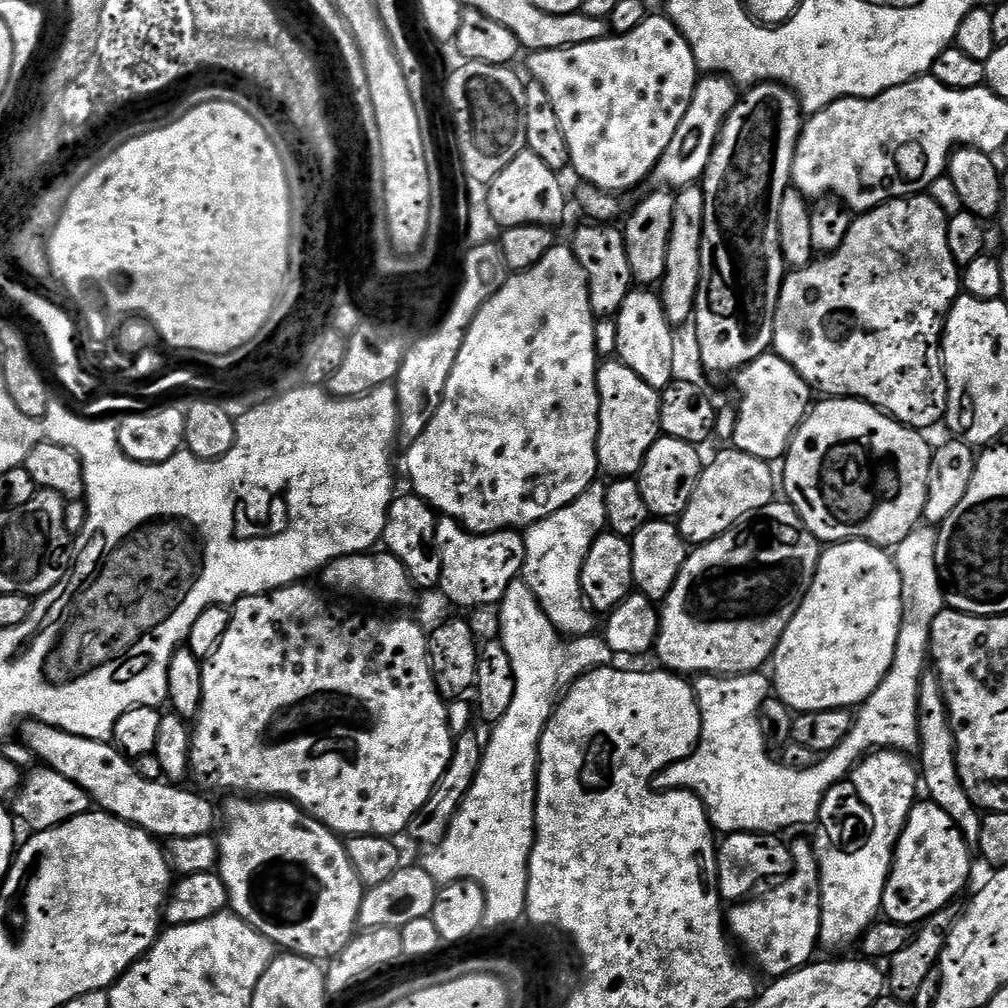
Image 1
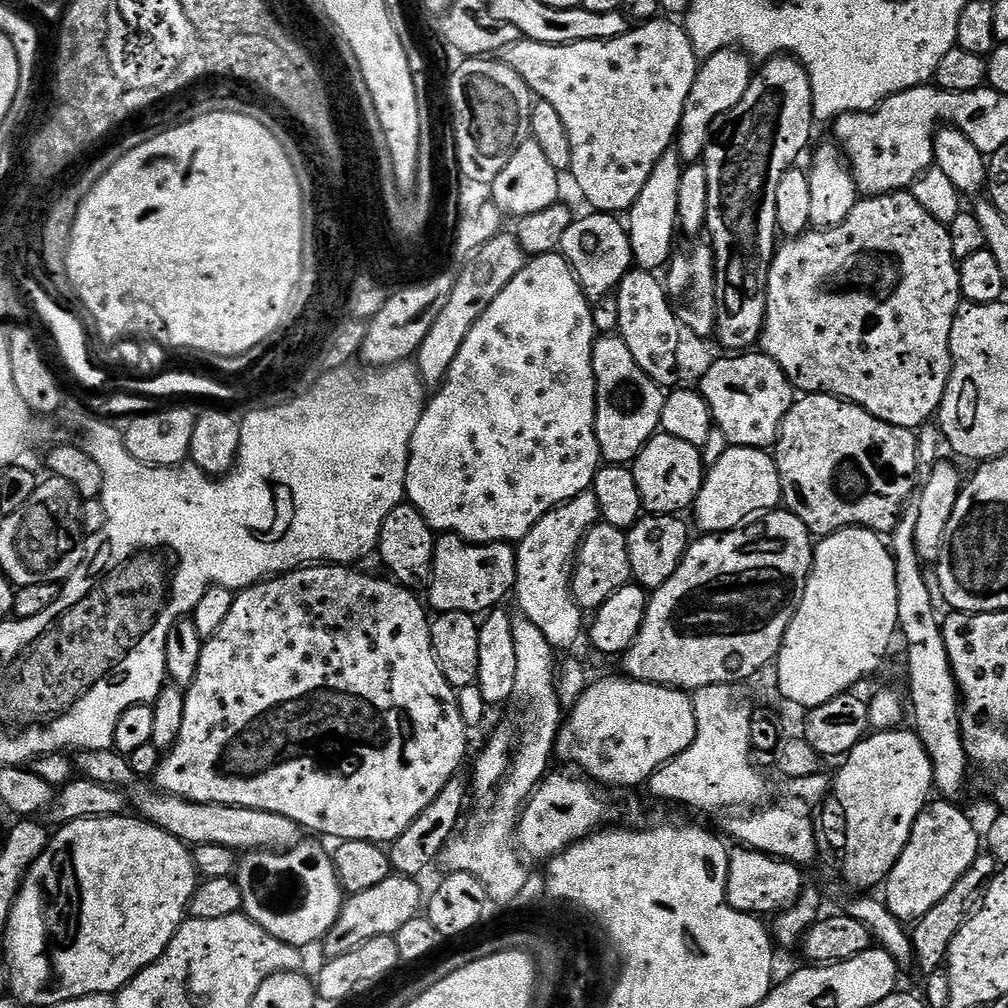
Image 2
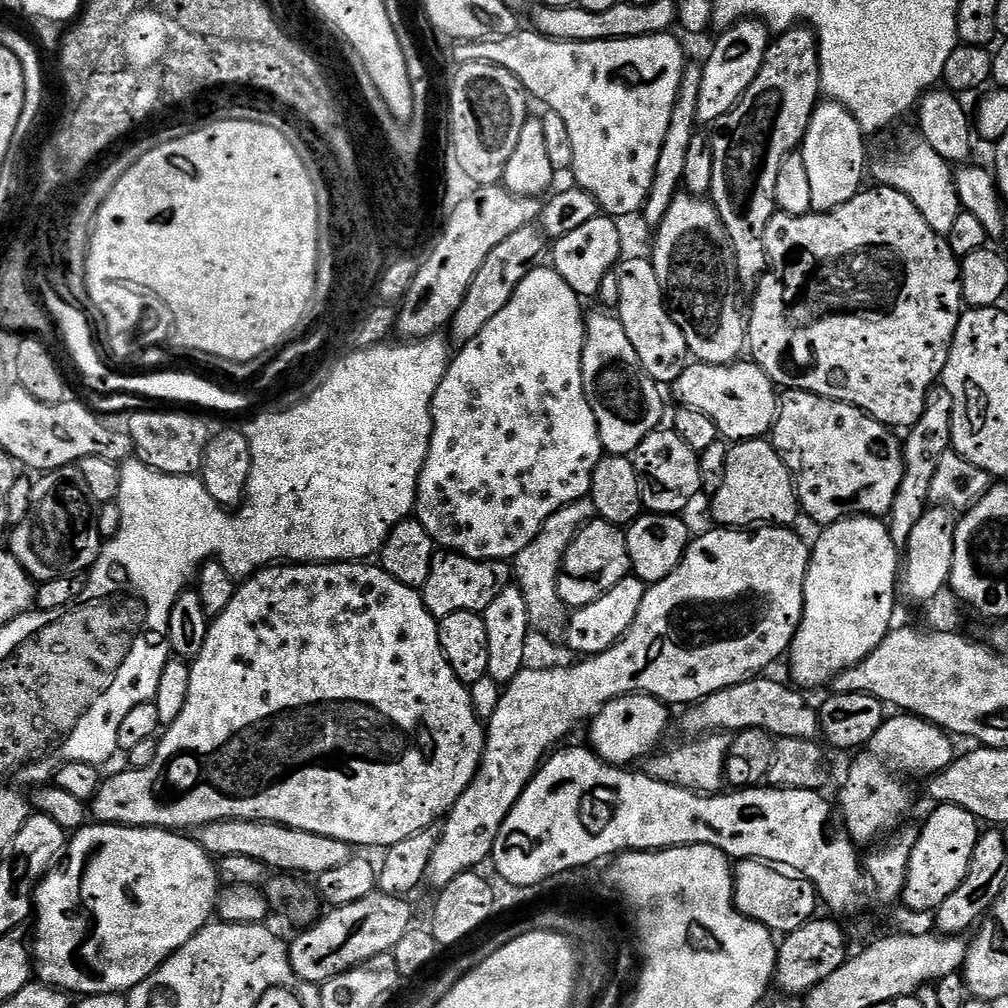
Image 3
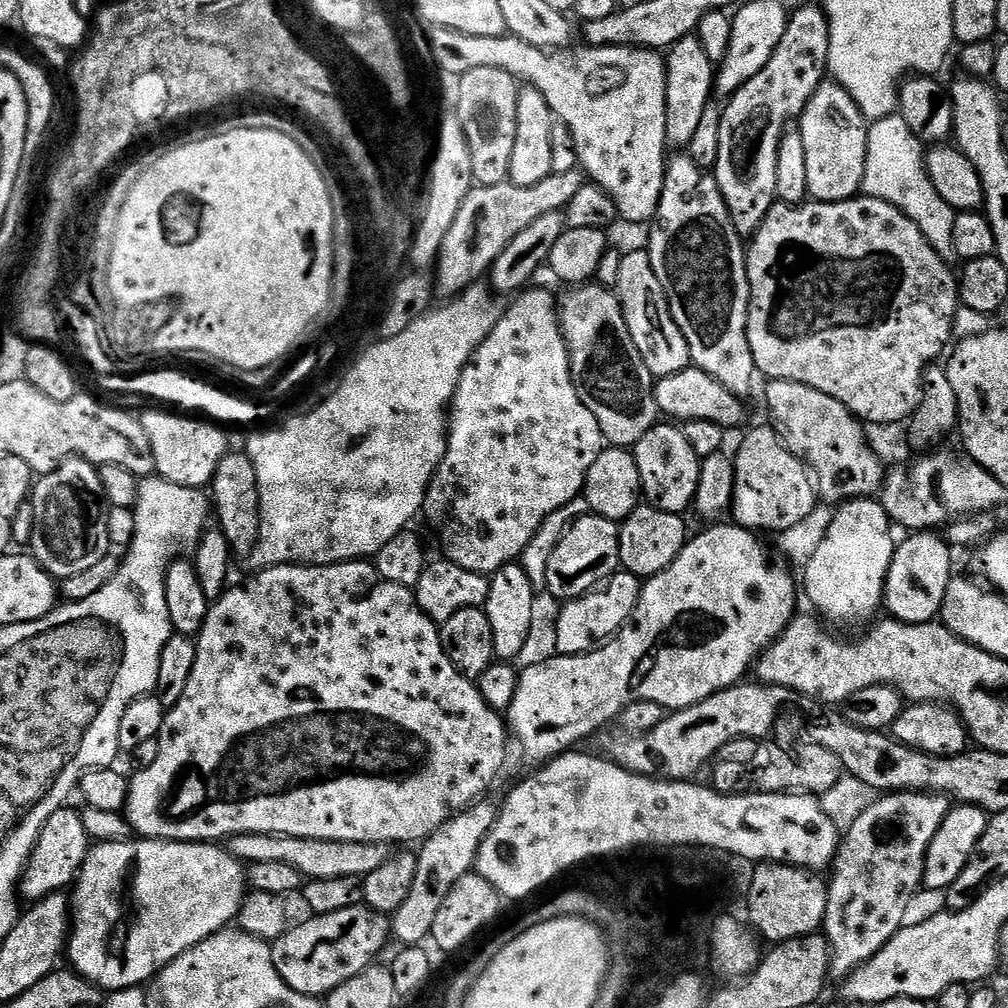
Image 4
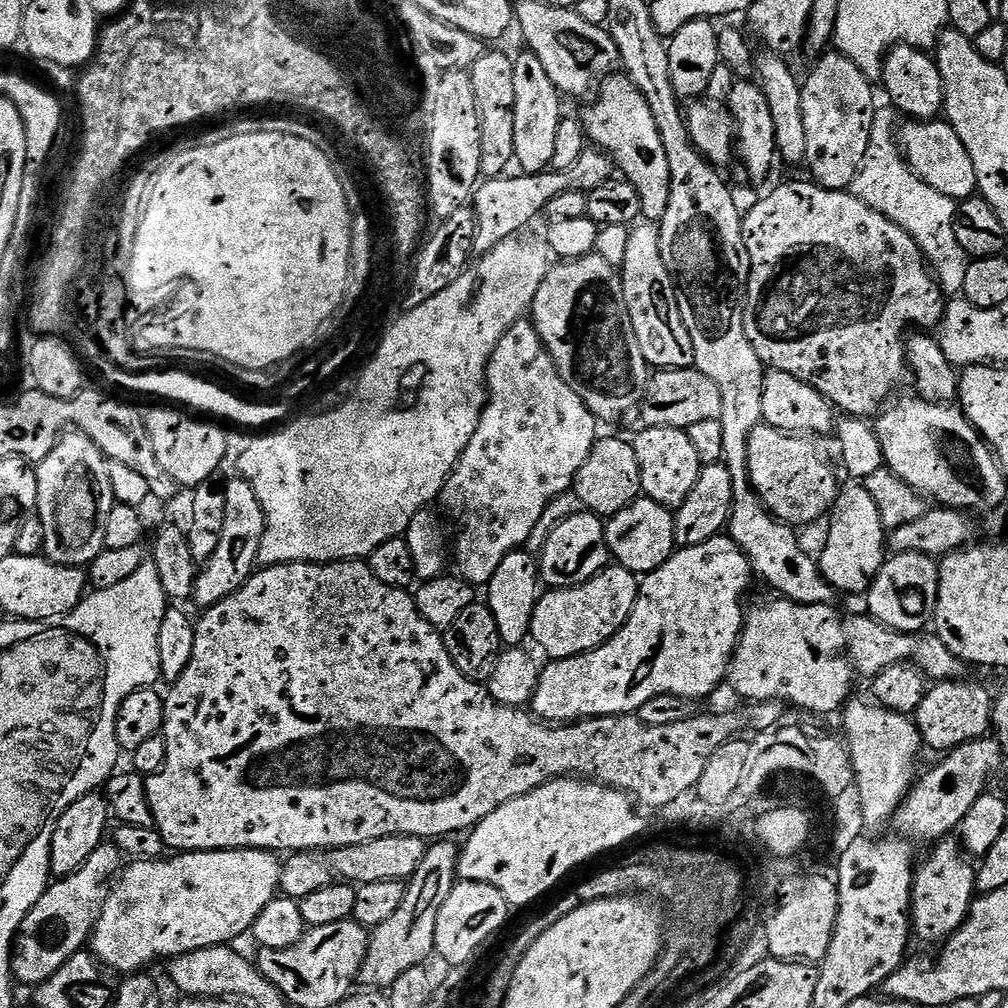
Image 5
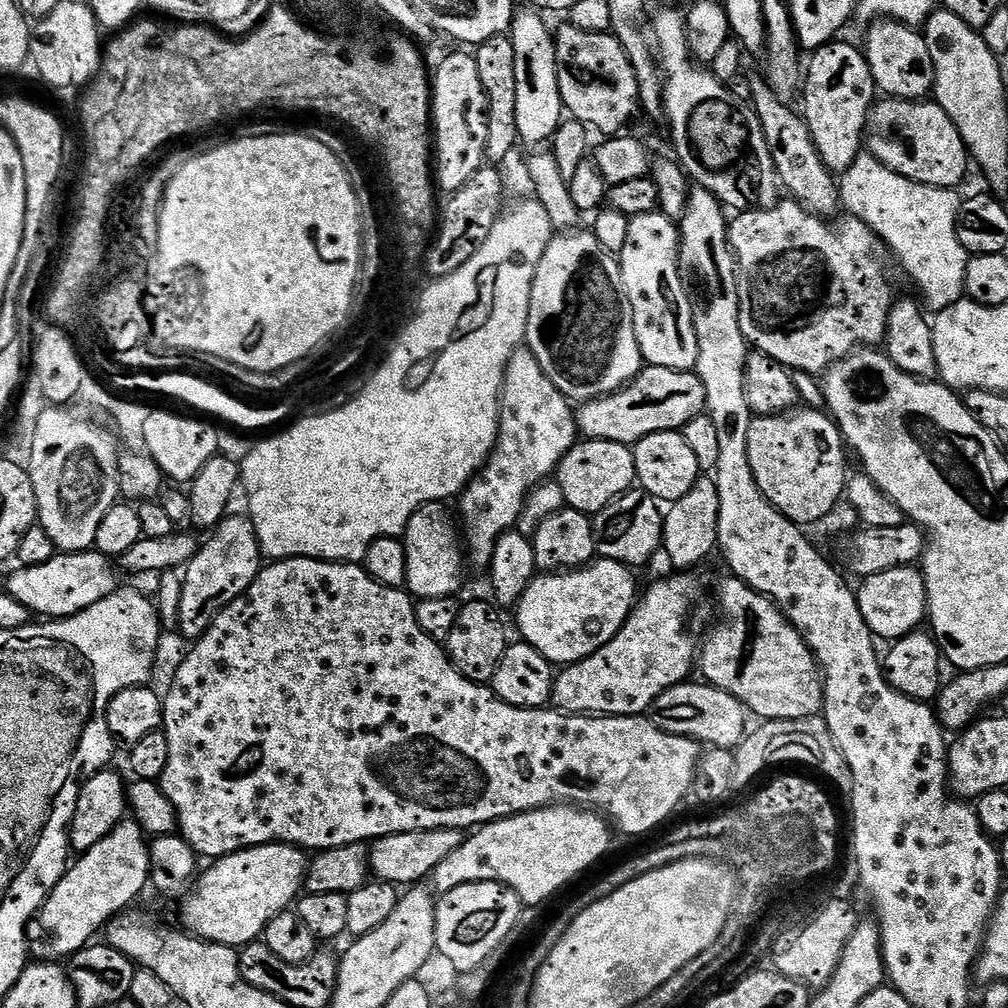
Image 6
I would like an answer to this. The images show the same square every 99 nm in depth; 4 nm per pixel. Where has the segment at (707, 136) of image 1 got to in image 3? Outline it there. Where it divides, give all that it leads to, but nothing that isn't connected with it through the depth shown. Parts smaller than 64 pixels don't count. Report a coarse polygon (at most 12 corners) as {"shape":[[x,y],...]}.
{"shape":[[739,20],[700,68],[696,118],[715,125],[746,94],[770,29]]}

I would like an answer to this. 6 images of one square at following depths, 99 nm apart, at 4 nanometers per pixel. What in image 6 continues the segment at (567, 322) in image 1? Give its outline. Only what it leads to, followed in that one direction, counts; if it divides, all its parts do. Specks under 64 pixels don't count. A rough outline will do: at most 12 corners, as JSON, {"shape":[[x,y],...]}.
{"shape":[[538,358],[504,367],[487,464],[458,497],[471,563],[491,565],[532,489],[577,442]]}

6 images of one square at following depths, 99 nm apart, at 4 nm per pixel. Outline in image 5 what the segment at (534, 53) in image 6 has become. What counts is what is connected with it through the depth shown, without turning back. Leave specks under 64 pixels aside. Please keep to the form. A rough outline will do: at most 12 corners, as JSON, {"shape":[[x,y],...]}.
{"shape":[[533,52],[514,60],[519,171],[552,167],[561,93]]}

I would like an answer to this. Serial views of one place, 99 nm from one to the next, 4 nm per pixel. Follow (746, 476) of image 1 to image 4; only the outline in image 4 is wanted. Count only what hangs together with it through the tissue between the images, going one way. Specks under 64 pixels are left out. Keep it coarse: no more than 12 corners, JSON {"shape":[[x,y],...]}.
{"shape":[[771,426],[734,452],[730,516],[779,534],[818,505],[814,476]]}

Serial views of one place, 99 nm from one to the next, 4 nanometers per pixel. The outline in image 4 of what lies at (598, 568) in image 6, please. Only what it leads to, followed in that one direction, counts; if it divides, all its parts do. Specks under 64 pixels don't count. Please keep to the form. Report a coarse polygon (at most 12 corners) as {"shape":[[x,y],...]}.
{"shape":[[621,570],[560,612],[559,651],[591,652],[632,617],[641,581]]}

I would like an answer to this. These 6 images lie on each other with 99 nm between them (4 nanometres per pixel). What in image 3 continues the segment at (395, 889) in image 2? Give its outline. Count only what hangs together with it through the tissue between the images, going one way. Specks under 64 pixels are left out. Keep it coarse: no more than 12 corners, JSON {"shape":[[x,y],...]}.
{"shape":[[377,890],[329,907],[288,957],[297,981],[391,953],[413,927],[405,897]]}

